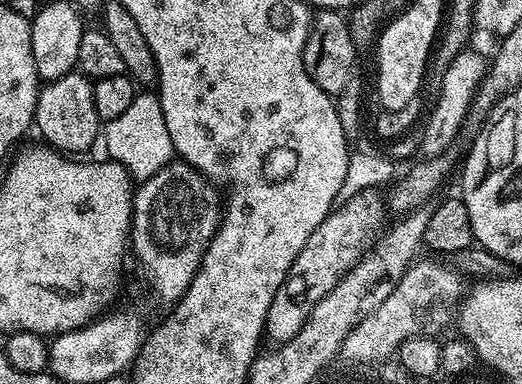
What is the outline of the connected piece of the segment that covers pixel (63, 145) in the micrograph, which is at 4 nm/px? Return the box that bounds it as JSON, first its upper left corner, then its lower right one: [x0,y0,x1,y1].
[34,70,101,154]

